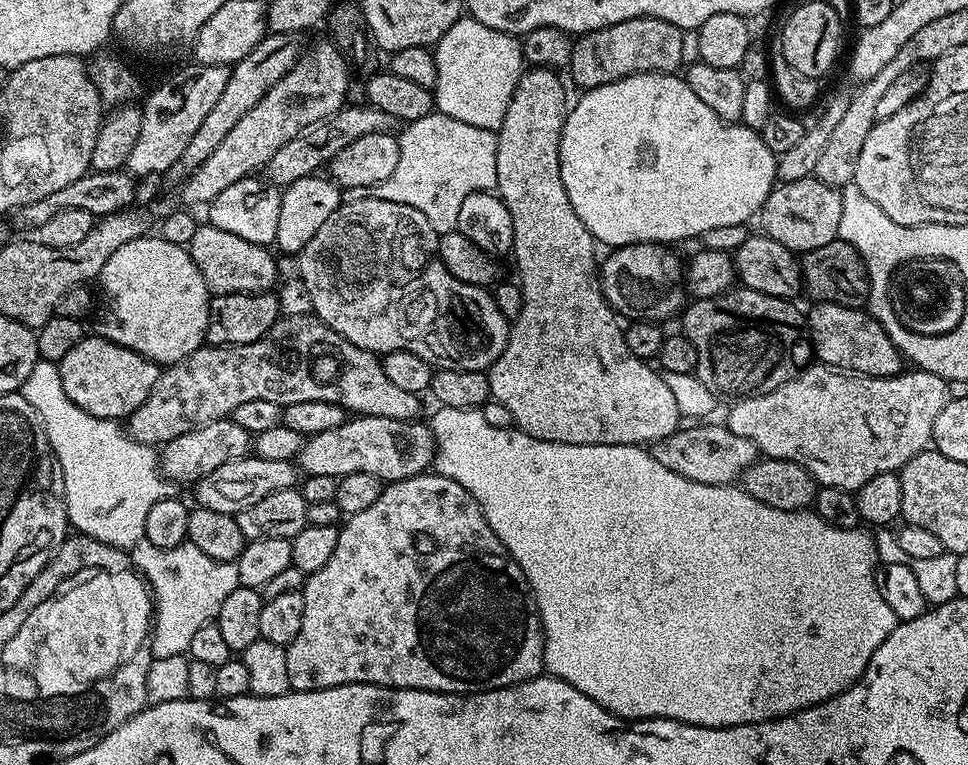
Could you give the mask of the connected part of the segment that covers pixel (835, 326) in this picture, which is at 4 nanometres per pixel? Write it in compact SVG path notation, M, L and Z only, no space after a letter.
M817 303L815 307L812 313L807 313L806 327L815 359L821 365L861 376L900 375L900 351L894 346L894 342L890 342L884 327L864 308L821 303Z

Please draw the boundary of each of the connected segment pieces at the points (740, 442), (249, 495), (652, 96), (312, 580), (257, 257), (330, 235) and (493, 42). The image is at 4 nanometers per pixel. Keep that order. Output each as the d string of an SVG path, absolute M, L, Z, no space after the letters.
M700 422L697 428L681 427L666 439L651 445L650 451L666 470L674 470L674 474L682 474L682 478L693 480L699 484L731 484L735 485L743 477L744 471L756 463L758 453L750 438L742 438L734 434L723 423L710 424Z
M250 454L242 459L218 466L213 473L198 480L192 491L196 494L195 503L199 507L236 515L246 507L266 498L266 495L274 493L275 490L295 487L299 478L299 469L293 461L267 461L266 458L258 458L255 454Z
M647 72L634 74L630 78L622 78L618 82L610 82L606 86L589 88L583 93L580 101L573 103L568 109L568 117L562 130L560 143L560 173L562 186L566 186L566 194L570 198L570 206L574 206L574 214L582 218L582 226L590 230L593 240L601 245L608 244L609 249L621 248L627 244L663 244L671 245L671 240L688 240L691 236L703 237L706 230L714 230L714 226L734 226L748 224L759 213L760 208L771 194L777 183L777 153L772 152L766 142L762 142L759 131L755 127L743 128L743 123L720 120L694 90L690 90L687 82L676 74L666 72Z
M432 470L418 476L411 476L405 480L394 480L385 483L382 494L378 496L378 502L372 503L368 509L361 510L359 514L347 517L339 525L339 530L338 546L334 546L334 555L330 557L330 562L326 562L326 566L322 566L322 570L311 573L304 582L302 591L304 593L304 601L306 602L306 610L302 614L302 630L298 630L298 638L294 638L294 642L287 645L288 653L286 654L286 670L290 673L292 691L313 692L314 690L326 690L334 686L342 686L343 684L379 684L381 688L413 688L414 690L426 690L427 692L458 692L467 694L469 692L489 692L495 688L505 688L511 684L521 684L524 680L533 680L535 676L541 675L545 671L544 627L540 624L539 610L536 608L536 600L532 596L532 587L528 585L528 580L524 577L524 572L518 566L518 562L514 562L514 558L508 553L506 546L502 546L498 534L494 534L494 530L490 530L490 522L486 522L478 502L474 502L474 498L470 498L470 494L461 484Z
M209 224L199 225L188 249L192 261L198 266L199 273L202 274L203 281L206 282L211 295L269 291L277 283L278 268L273 256L269 253L270 250L267 247L237 238L234 234L227 233L226 230L220 230Z
M368 197L365 200L350 202L349 204L341 203L340 208L334 210L334 214L330 214L330 218L326 218L326 223L318 229L318 234L314 234L314 238L310 238L310 242L306 242L306 246L298 254L298 261L300 260L298 279L306 282L306 290L310 290L312 312L316 319L321 320L328 328L335 330L339 336L349 340L354 346L364 348L373 354L383 354L394 350L410 350L410 354L418 354L418 358L422 358L436 370L445 368L446 370L485 371L491 368L492 363L502 354L502 350L508 341L510 321L492 301L491 291L466 282L458 282L458 278L454 278L450 274L450 270L446 270L446 266L439 258L439 251L440 236L430 226L425 214L412 206Z
M464 14L452 23L446 34L442 34L434 46L434 55L438 70L435 111L493 133L499 130L506 118L510 98L514 98L514 90L526 68L521 41L509 32L482 26L482 22Z

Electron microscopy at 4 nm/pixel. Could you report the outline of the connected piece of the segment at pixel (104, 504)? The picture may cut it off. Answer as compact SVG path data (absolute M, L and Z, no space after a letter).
M37 360L34 370L30 370L30 375L19 393L26 398L26 402L30 402L30 406L34 406L46 430L46 438L50 442L52 452L60 464L69 525L79 535L89 536L121 550L131 550L138 541L144 539L146 514L150 506L154 506L154 502L165 500L174 492L172 481L165 480L163 472L160 471L157 449L151 444L135 440L117 421L94 418L94 414L86 414L82 406L74 406L74 402L66 398L66 390L62 390L59 363Z

